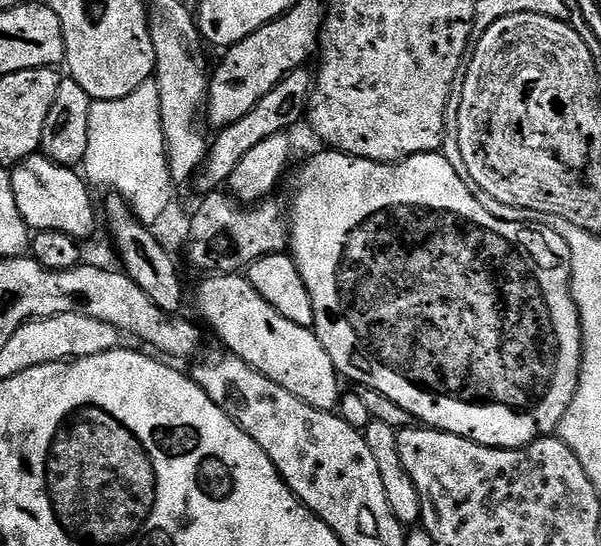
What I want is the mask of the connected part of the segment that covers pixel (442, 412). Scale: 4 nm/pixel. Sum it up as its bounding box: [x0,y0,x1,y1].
[291,148,581,450]

